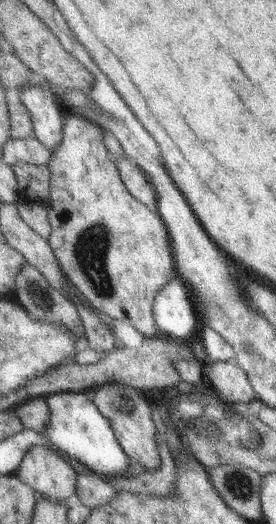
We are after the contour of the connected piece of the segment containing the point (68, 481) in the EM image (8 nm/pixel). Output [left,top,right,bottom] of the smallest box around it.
[18,445,79,503]

